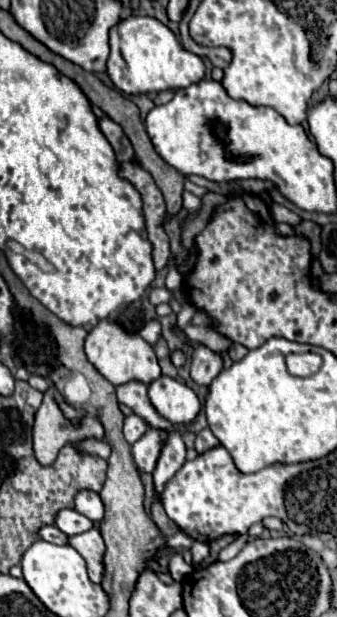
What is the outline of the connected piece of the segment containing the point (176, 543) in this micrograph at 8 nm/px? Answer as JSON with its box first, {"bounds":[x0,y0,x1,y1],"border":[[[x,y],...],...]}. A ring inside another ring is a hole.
{"bounds":[166,531,194,549],"border":[[[178,531],[176,535],[172,535],[172,537],[166,539],[166,545],[168,545],[170,549],[190,549],[192,543],[194,543],[194,541],[192,541],[188,535],[184,535],[182,531]]]}

